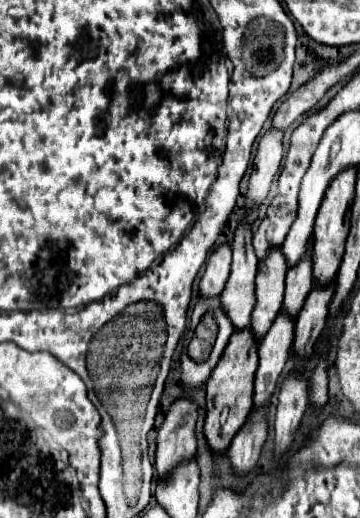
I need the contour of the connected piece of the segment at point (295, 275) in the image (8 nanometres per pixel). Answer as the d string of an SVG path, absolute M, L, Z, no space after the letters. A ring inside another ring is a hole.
M307 244L307 256L303 256L303 260L299 260L299 264L295 264L295 268L287 272L285 300L283 300L285 312L289 312L291 316L297 316L311 286L313 286L311 284L311 244Z

